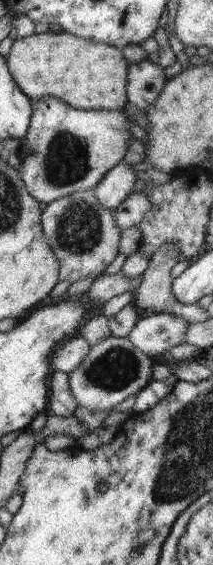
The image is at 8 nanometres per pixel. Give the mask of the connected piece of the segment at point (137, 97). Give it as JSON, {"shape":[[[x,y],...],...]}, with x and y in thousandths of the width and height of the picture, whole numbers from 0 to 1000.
{"shape":[[[695,104],[620,108],[596,122],[596,179],[695,198],[789,138],[770,120]]]}

